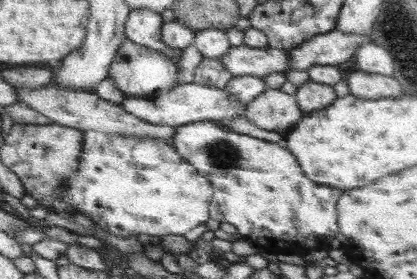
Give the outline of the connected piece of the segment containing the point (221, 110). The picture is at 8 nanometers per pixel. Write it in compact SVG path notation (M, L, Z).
M180 83L176 89L150 97L150 99L138 99L138 97L128 97L124 103L120 103L128 113L132 113L134 117L152 123L152 125L160 125L160 127L184 127L184 125L192 125L192 123L204 123L204 121L222 121L222 123L232 123L236 111L244 109L244 105L234 99L228 91L224 89L214 89L214 87L206 87L206 85L198 85L198 83Z

